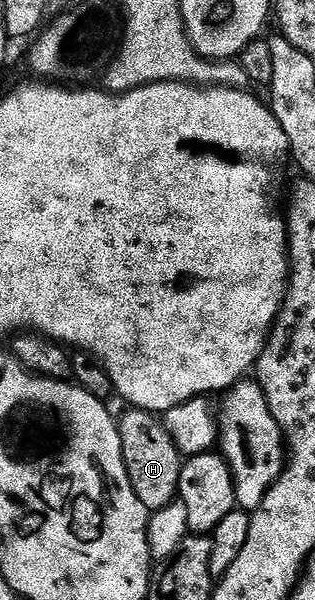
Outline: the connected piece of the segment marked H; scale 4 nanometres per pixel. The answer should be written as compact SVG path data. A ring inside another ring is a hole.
M136 409L126 412L125 416L120 416L117 425L123 441L123 461L127 465L135 497L139 497L139 501L143 501L143 505L152 513L171 505L178 498L177 486L183 456L171 441L164 422L154 412Z

